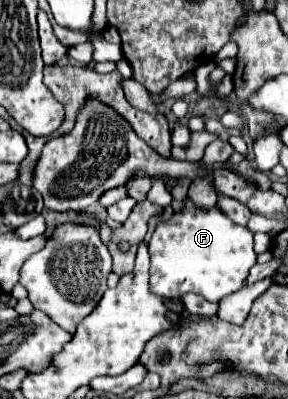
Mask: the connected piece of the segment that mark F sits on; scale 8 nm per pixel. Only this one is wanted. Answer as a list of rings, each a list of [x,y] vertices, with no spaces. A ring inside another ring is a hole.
[[[189,199],[181,213],[175,213],[173,219],[161,221],[149,241],[151,253],[151,291],[155,295],[175,299],[185,293],[199,293],[205,299],[219,303],[223,297],[239,291],[245,285],[249,269],[257,263],[257,253],[253,249],[253,233],[247,227],[233,223],[221,213],[219,207],[199,209]]]

